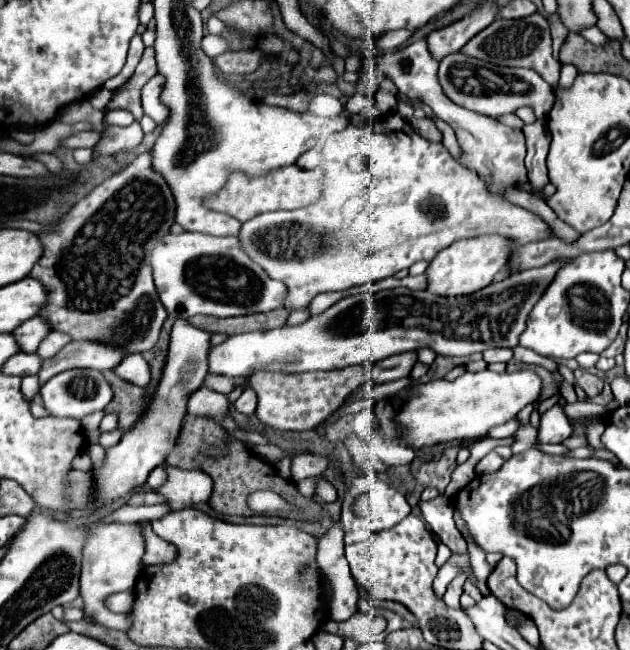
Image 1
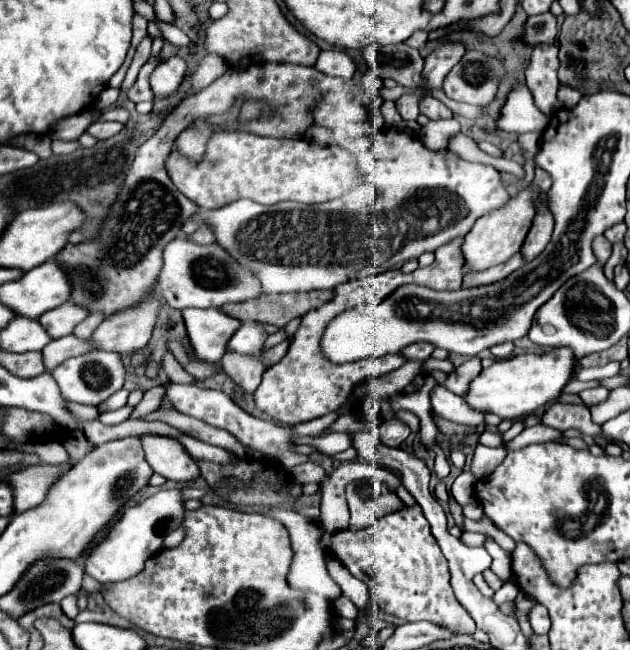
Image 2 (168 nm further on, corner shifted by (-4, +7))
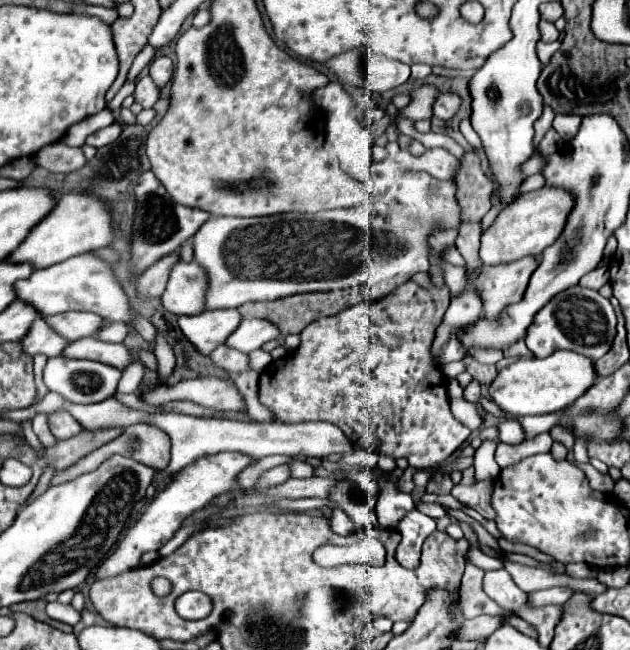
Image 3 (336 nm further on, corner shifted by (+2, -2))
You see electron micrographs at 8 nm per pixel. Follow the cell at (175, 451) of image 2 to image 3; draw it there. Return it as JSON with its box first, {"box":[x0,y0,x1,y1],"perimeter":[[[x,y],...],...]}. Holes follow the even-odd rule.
{"box":[50,424,170,486],"perimeter":[[[134,424],[134,426],[128,426],[118,438],[114,438],[112,442],[108,442],[106,446],[90,452],[88,456],[80,458],[76,464],[72,464],[72,466],[68,466],[68,468],[64,468],[64,470],[56,470],[54,476],[52,476],[52,480],[50,480],[50,486],[62,484],[62,482],[68,482],[68,480],[74,480],[74,478],[78,478],[80,474],[86,474],[86,472],[96,470],[96,466],[100,466],[100,464],[102,464],[106,458],[110,458],[112,454],[122,454],[122,456],[134,458],[136,462],[142,462],[142,464],[154,468],[156,472],[164,472],[166,466],[168,466],[168,462],[170,462],[170,438],[168,438],[166,432],[162,432],[162,430],[158,430],[158,428],[150,426],[150,424]]]}

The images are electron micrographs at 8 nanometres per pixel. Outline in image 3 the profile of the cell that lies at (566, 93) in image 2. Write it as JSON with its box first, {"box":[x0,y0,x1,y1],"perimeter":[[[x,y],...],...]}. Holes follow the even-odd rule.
{"box":[554,114,580,140],"perimeter":[[[558,114],[556,118],[554,118],[554,128],[556,128],[556,132],[562,136],[562,140],[570,140],[570,138],[574,138],[574,134],[578,132],[578,126],[580,126],[580,116],[576,116],[576,114]]]}

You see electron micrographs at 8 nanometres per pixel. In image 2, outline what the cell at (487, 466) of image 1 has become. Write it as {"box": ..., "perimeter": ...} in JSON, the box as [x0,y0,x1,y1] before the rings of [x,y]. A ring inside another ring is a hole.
{"box":[506,423,562,451],"perimeter":[[[541,423],[536,424],[536,427],[532,429],[524,429],[514,441],[506,443],[506,449],[510,451],[516,451],[516,449],[522,449],[530,443],[538,443],[538,441],[560,441],[562,439],[562,433],[556,431],[556,429],[550,429],[550,427],[542,425]]]}

